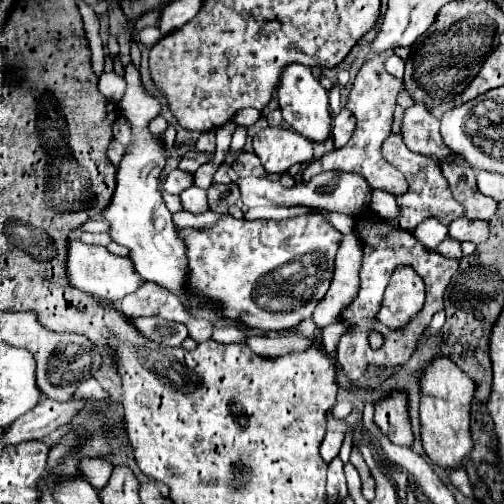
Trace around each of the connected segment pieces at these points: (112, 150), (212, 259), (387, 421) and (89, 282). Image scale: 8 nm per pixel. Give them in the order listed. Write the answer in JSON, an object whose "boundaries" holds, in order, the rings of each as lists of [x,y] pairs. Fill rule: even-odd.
{"boundaries":[[[[113,140],[111,144],[109,144],[109,150],[107,150],[107,156],[109,156],[109,160],[117,166],[119,162],[121,162],[121,156],[125,154],[125,146],[121,146],[117,140]]],[[[223,214],[213,228],[187,228],[179,234],[187,244],[191,268],[189,290],[203,300],[221,302],[229,318],[239,318],[259,330],[289,330],[301,320],[311,318],[315,306],[331,286],[335,254],[341,244],[341,232],[319,214],[295,216],[289,220],[245,220]]],[[[391,390],[387,396],[379,398],[375,402],[373,422],[377,424],[381,434],[387,436],[393,444],[401,444],[407,448],[413,446],[415,436],[413,436],[411,422],[409,422],[405,392]]],[[[81,240],[69,242],[67,278],[69,278],[69,284],[73,284],[75,288],[93,294],[99,300],[113,300],[113,302],[123,300],[123,296],[137,292],[137,288],[145,284],[145,280],[137,276],[137,270],[133,268],[133,262],[129,260],[129,256],[115,256],[105,246],[91,246]]]]}

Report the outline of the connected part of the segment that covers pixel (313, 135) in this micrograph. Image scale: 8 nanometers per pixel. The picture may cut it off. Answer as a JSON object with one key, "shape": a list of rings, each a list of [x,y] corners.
{"shape":[[[303,64],[287,66],[285,72],[281,74],[281,82],[279,82],[277,90],[279,90],[279,104],[281,104],[283,120],[295,132],[303,134],[311,142],[325,142],[327,138],[331,138],[333,116],[331,116],[331,110],[329,110],[329,94],[319,84],[319,80],[313,76],[311,68],[303,66]]]}

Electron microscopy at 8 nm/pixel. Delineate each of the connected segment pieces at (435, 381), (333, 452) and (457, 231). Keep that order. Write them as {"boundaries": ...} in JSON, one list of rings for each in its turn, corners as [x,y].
{"boundaries":[[[[437,358],[427,366],[421,378],[421,440],[427,456],[441,468],[459,468],[473,450],[471,404],[475,384],[447,358]]],[[[343,426],[341,428],[329,428],[319,449],[321,457],[326,463],[338,455],[341,444],[343,444]]],[[[457,218],[449,226],[449,236],[457,238],[459,242],[475,242],[481,244],[489,238],[489,222],[487,220],[469,220],[469,218]]]]}

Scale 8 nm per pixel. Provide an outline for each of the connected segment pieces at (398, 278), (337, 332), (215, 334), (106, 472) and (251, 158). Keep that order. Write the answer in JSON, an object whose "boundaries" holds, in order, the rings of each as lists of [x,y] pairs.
{"boundaries":[[[[397,266],[389,286],[385,290],[385,298],[381,310],[377,312],[377,320],[387,328],[401,330],[409,320],[413,320],[425,302],[425,284],[417,272],[409,266]]],[[[339,322],[339,324],[333,324],[333,326],[327,326],[323,330],[323,344],[325,344],[325,350],[329,354],[333,354],[337,347],[339,338],[349,332],[349,324],[347,322]]],[[[213,328],[211,339],[224,344],[245,344],[247,336],[237,328]]],[[[85,458],[81,460],[81,470],[87,482],[91,482],[91,486],[101,492],[101,488],[105,488],[105,484],[109,482],[109,476],[113,472],[113,466],[107,460],[93,460],[93,458]]],[[[241,152],[239,158],[233,162],[233,166],[237,166],[239,162],[241,162],[241,168],[239,168],[241,176],[257,176],[257,178],[265,178],[267,176],[267,172],[261,168],[261,160],[255,154]]]]}

